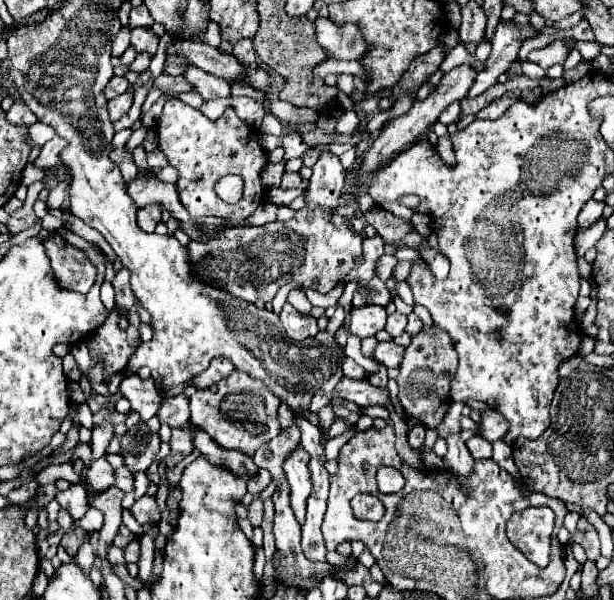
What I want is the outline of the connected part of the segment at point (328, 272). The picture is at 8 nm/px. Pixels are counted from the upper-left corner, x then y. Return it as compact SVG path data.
M323 153L319 161L313 165L313 175L309 179L309 189L307 189L307 207L299 209L291 219L291 223L273 221L261 227L229 227L229 231L221 231L217 239L211 239L205 245L191 241L187 247L189 247L189 257L193 261L195 273L209 285L221 287L231 295L245 299L249 303L255 303L257 299L263 299L265 303L271 301L279 291L279 287L289 281L297 281L305 289L315 287L319 293L329 293L335 287L339 277L343 277L363 261L363 251L361 251L363 237L355 233L349 225L331 223L331 217L339 207L343 185L345 185L345 169L341 167L339 159L331 153Z

